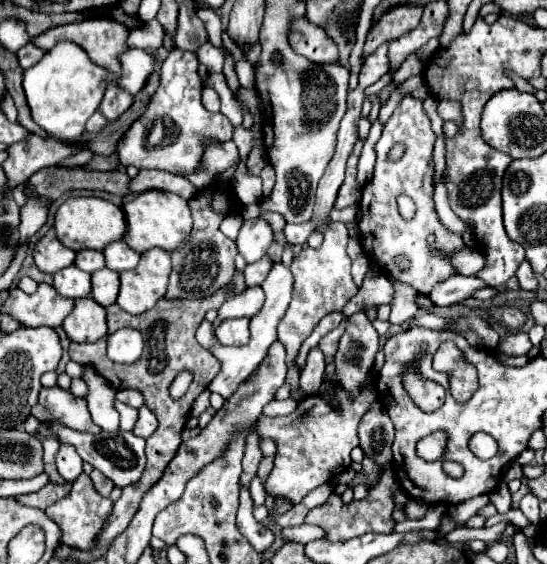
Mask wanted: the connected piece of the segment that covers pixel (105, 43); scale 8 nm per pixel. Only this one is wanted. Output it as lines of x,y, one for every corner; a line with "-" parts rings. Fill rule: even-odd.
86,19
86,21
80,21
80,23
70,23
70,25
48,29
44,35
38,35
36,39
32,39
32,43
36,43
42,51
50,51
60,41
74,41
76,45
80,45
90,55
90,59
96,65
108,69
110,73
114,73
118,77
120,71
122,71
120,55
130,49
128,43
126,43
128,35
130,35
130,29
126,25
114,21
114,19

